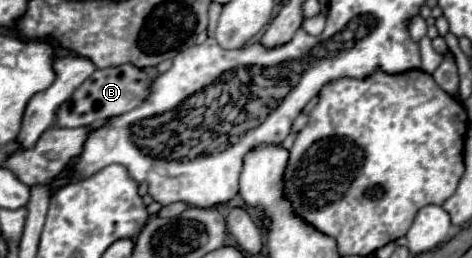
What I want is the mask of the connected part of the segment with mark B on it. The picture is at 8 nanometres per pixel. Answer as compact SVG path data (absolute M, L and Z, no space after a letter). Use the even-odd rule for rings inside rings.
M122 65L122 67L108 67L108 69L96 69L90 79L74 91L74 95L58 107L58 119L54 127L90 127L98 125L114 115L122 115L134 107L138 107L144 97L148 95L148 81L144 69L138 69L134 65Z

